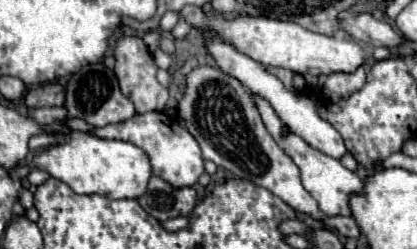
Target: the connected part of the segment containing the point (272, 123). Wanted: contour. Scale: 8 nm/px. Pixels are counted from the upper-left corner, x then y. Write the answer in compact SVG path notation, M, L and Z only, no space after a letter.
M255 95L255 103L259 107L259 113L263 117L265 127L269 129L269 133L279 141L279 145L291 155L291 159L297 163L297 167L301 169L301 179L303 179L303 187L317 199L319 209L327 215L327 217L335 217L335 215L351 215L349 209L349 195L355 191L363 189L363 179L357 177L353 171L345 169L337 159L313 149L309 143L305 143L301 137L297 137L295 133L289 133L287 137L281 135L281 119L275 115L275 111L271 111L271 105L265 99L259 99L259 95Z

